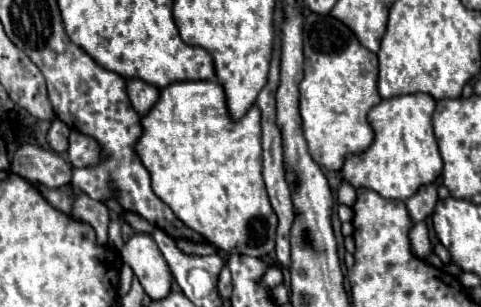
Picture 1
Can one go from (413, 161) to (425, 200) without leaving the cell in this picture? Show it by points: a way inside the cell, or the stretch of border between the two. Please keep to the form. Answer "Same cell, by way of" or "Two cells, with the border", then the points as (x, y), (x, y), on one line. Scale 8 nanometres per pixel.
Two cells, with the border (405, 201), (408, 198), (411, 198), (423, 185), (436, 183)

